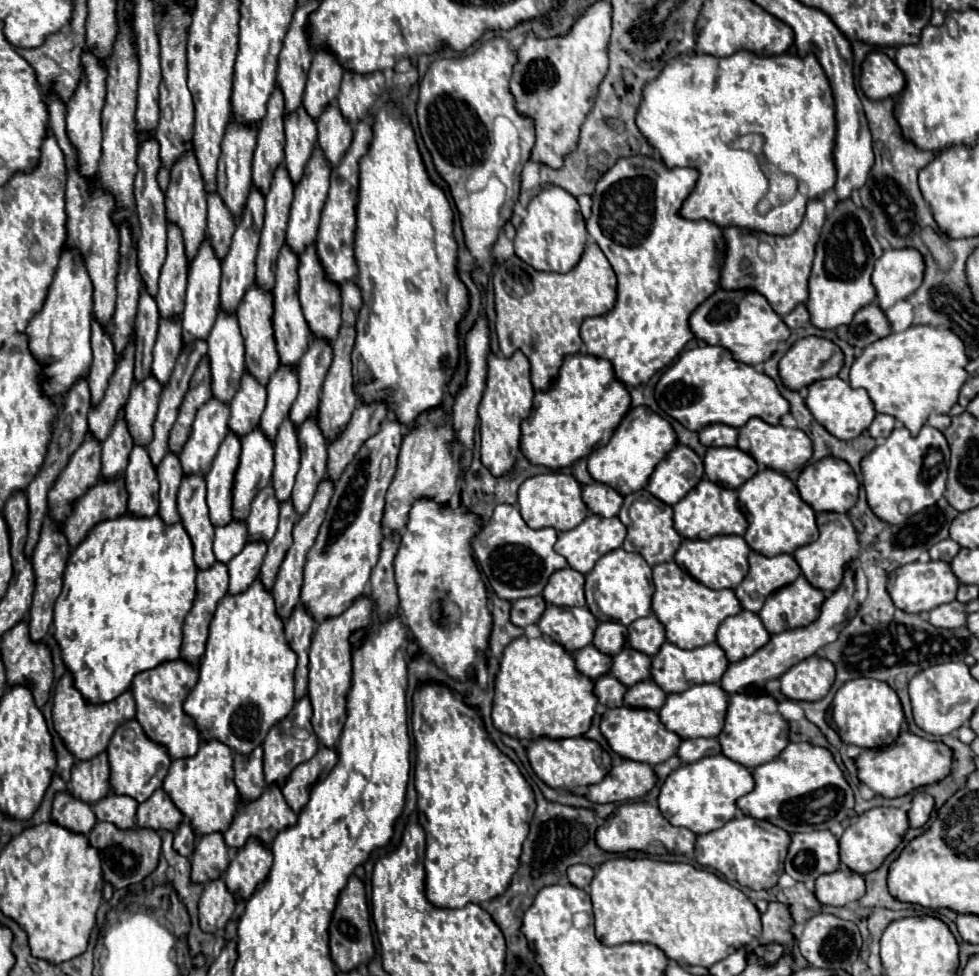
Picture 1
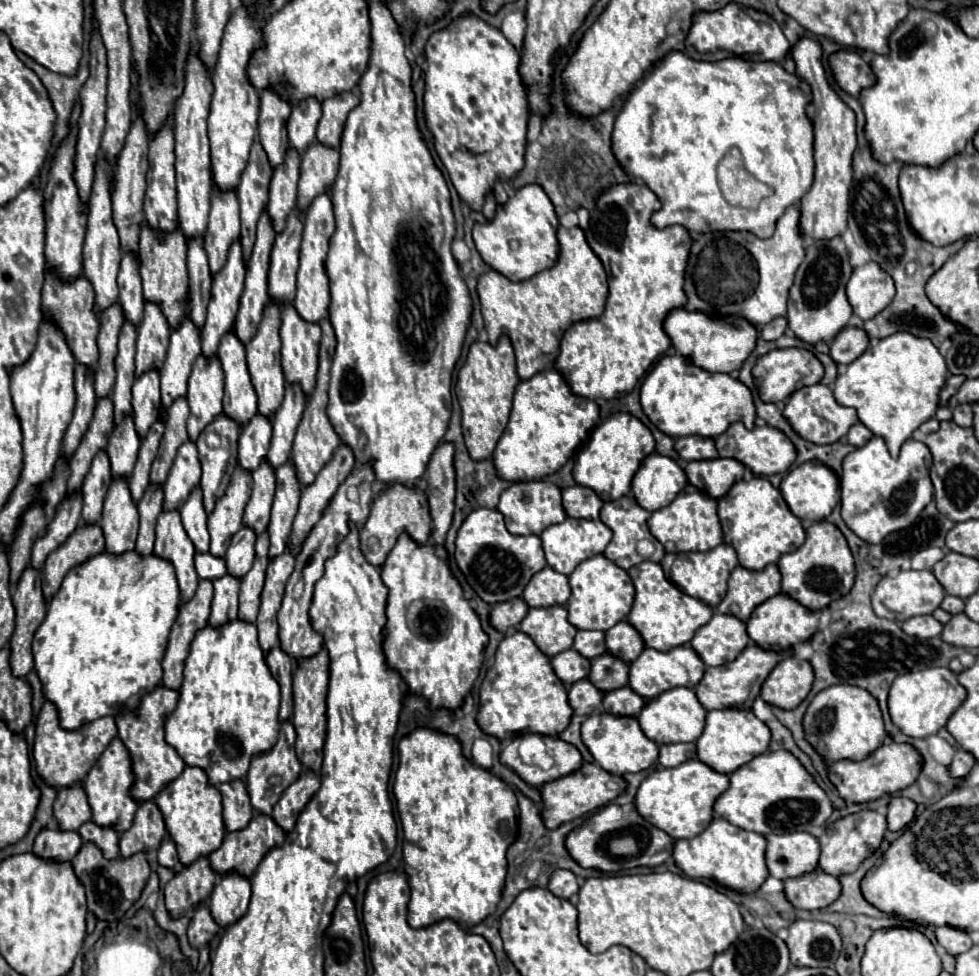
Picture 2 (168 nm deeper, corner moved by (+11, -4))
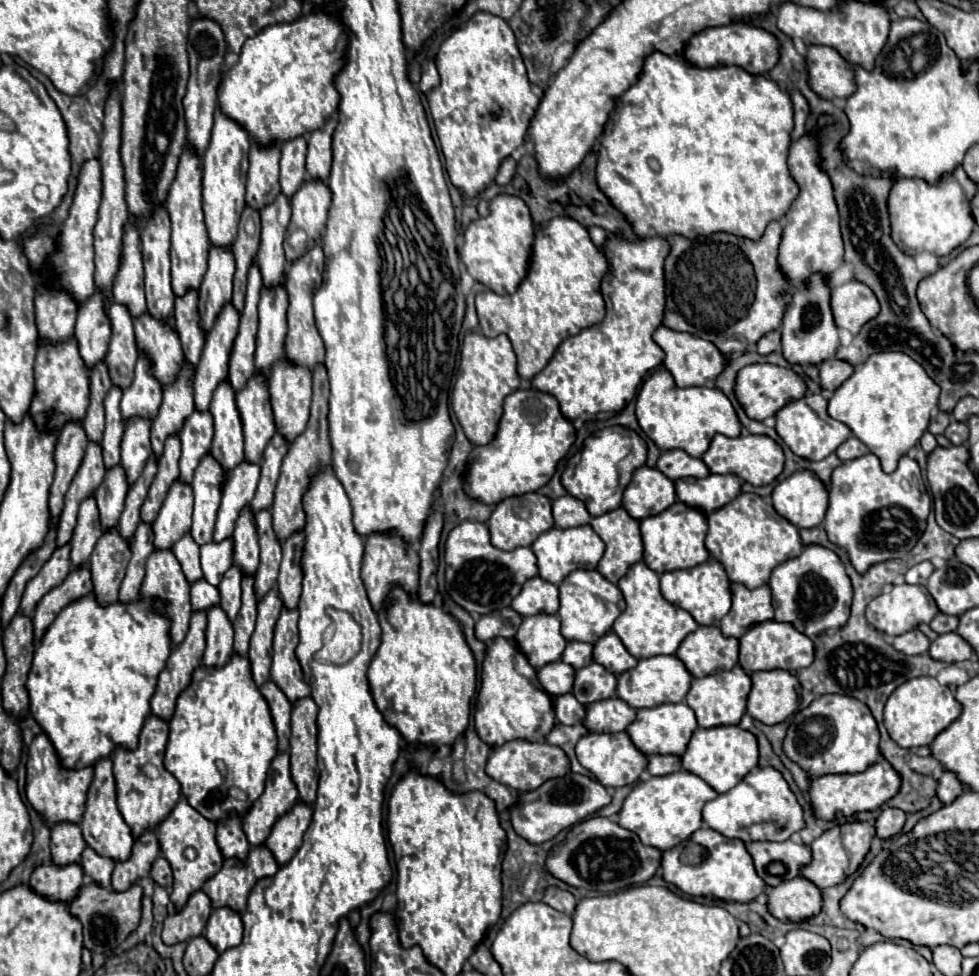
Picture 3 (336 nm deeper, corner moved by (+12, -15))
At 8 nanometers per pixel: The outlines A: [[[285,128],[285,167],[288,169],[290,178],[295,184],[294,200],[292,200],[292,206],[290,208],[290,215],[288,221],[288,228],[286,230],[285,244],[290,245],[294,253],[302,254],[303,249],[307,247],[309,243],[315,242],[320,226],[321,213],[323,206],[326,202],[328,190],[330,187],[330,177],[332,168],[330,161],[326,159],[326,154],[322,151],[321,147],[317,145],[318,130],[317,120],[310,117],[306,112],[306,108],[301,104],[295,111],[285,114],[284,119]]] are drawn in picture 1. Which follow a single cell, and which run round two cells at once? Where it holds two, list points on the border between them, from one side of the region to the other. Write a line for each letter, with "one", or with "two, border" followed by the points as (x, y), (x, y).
A: two, border (316, 144), (304, 165), (299, 181), (295, 184)

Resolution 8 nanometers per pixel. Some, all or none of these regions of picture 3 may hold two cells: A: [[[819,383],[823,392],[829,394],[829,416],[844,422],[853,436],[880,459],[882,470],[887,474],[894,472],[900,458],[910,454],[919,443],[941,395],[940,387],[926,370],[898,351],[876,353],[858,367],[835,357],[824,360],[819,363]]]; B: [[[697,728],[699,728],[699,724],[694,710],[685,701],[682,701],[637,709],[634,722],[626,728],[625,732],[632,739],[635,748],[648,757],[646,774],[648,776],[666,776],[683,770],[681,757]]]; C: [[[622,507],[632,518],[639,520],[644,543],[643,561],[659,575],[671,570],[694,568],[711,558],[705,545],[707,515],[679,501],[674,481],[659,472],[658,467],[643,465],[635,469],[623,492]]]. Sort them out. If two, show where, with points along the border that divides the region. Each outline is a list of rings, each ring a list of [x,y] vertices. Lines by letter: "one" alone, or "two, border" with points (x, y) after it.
A: two, border (855, 367), (852, 373), (829, 394)
B: two, border (681, 756), (652, 754), (648, 757)
C: two, border (677, 500), (662, 511), (639, 520)

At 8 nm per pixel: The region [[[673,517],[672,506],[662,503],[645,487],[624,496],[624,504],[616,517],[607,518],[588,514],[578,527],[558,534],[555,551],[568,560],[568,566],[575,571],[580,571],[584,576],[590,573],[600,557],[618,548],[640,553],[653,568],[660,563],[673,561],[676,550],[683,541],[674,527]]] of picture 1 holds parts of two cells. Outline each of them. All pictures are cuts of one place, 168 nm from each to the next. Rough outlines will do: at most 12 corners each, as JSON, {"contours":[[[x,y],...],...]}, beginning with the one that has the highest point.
{"contours":[[[645,487],[617,516],[625,551],[652,568],[673,561],[683,538],[672,506]],[[588,514],[558,534],[555,551],[586,576],[600,557],[622,548],[618,516]]]}

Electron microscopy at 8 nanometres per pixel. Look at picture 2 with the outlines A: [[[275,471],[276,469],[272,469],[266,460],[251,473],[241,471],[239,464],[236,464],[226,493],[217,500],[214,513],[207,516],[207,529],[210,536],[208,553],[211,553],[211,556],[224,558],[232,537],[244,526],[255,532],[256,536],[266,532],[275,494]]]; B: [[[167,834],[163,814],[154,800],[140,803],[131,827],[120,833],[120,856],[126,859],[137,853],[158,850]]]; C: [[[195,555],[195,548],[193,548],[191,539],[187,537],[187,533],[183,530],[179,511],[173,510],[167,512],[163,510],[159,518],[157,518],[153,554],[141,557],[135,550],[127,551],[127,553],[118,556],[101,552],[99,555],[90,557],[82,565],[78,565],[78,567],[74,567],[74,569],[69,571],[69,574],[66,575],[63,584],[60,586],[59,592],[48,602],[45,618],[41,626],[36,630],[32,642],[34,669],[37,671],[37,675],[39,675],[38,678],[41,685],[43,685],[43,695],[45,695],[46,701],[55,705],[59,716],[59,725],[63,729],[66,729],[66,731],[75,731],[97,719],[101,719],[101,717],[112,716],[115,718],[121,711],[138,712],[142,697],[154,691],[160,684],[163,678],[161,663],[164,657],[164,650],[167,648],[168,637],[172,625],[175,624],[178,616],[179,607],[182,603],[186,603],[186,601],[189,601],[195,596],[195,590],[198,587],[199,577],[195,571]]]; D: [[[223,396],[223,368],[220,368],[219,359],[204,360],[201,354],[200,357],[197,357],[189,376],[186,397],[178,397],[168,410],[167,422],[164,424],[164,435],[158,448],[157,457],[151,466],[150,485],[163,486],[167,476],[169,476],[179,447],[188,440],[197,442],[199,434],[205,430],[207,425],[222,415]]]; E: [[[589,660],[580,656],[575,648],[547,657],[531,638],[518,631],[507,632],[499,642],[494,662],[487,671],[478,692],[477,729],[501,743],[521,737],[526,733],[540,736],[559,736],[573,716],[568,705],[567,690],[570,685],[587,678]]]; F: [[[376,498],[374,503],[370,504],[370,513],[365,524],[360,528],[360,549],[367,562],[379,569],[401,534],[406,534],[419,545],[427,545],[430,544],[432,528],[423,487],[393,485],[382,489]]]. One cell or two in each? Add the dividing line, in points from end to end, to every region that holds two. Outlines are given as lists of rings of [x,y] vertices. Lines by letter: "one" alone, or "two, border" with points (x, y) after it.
A: two, border (251, 473), (250, 494), (242, 513), (243, 526)
B: one
C: two, border (151, 554), (165, 559), (174, 569), (182, 602)
D: two, border (186, 397), (189, 411), (185, 428), (189, 439)
E: two, border (550, 658), (552, 671), (567, 688)
F: one

